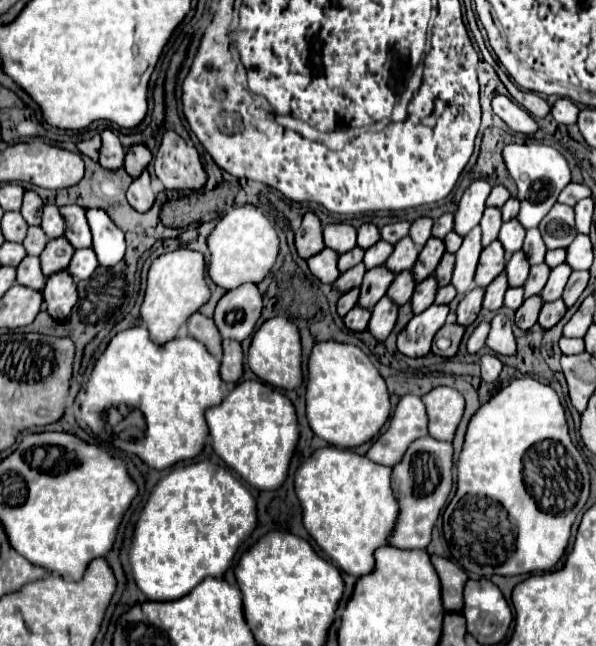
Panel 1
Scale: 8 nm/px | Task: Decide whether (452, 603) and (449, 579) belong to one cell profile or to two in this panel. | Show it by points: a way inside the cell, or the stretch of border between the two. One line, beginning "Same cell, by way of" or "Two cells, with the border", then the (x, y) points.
Same cell, by way of (448, 591)

